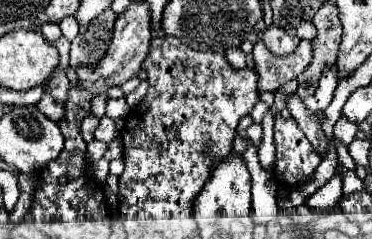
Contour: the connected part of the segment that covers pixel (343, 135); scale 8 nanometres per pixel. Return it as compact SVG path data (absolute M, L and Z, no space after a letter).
M340 117L338 123L336 123L336 127L334 127L334 137L336 137L338 141L342 141L344 145L348 145L348 143L352 143L352 139L354 139L354 131L356 131L356 129L350 127L350 123L346 121L346 117Z

